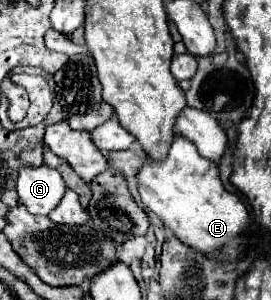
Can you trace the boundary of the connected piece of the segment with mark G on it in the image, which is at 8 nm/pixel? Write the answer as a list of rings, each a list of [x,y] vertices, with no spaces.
[[[49,166],[23,168],[17,178],[19,202],[35,216],[47,216],[63,198],[67,186],[61,174]]]

